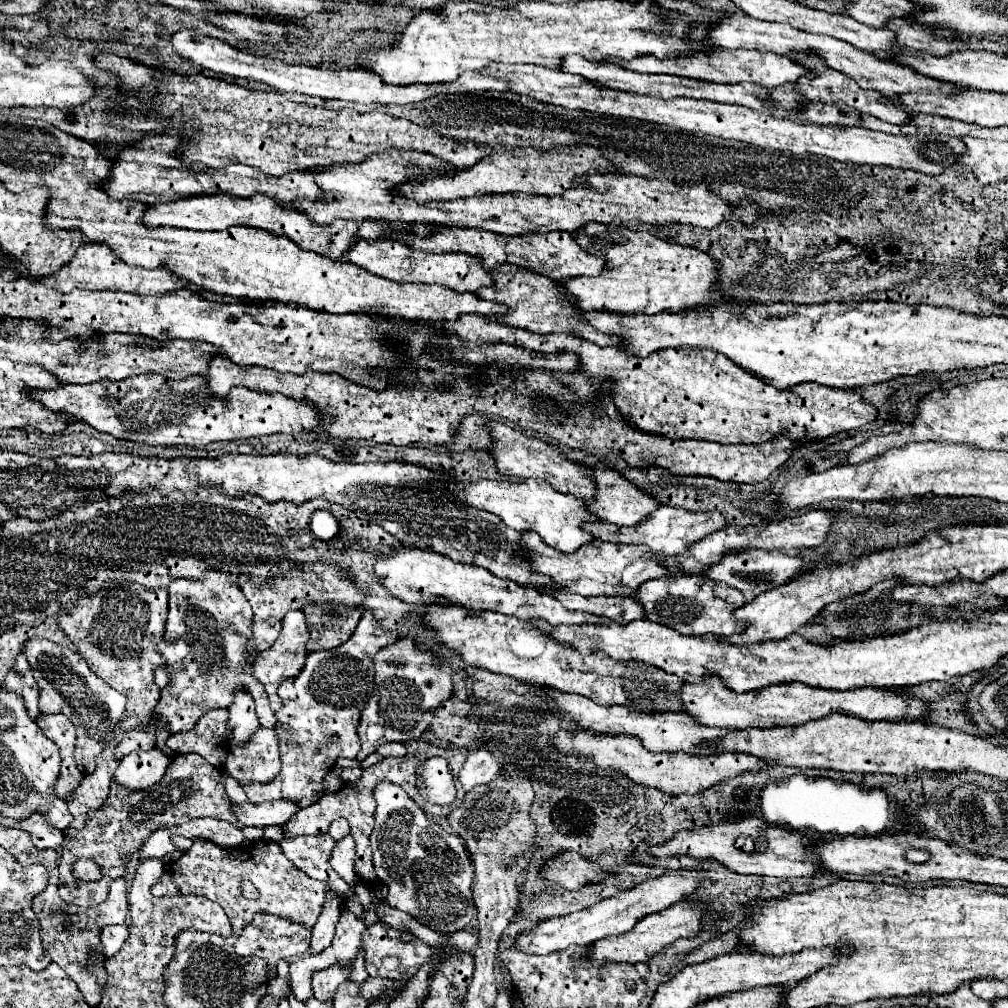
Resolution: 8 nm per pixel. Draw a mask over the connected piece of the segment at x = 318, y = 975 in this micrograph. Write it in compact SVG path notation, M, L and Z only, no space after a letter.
M334 965L334 969L324 969L324 971L312 973L314 997L318 997L320 1001L330 1001L334 997L336 987L350 977L350 969L352 969L352 965L350 967Z

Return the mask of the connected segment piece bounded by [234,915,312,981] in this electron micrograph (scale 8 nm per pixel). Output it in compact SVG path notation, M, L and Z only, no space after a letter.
M258 915L252 923L248 923L244 929L242 929L242 941L244 943L234 943L234 951L242 957L260 957L266 961L266 971L268 971L268 979L274 981L278 975L276 975L276 967L278 967L278 961L280 959L294 959L298 955L302 955L304 951L310 949L310 933L312 929L300 925L300 923L294 923L294 921L288 921L284 917L276 917L276 915Z

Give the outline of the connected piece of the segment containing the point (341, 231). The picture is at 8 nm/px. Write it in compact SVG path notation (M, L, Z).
M216 193L216 195L198 195L198 197L188 197L182 201L150 205L150 207L146 207L142 223L148 229L172 225L172 227L198 229L198 231L224 231L232 225L246 225L246 227L264 229L274 235L288 237L302 249L314 251L320 255L328 255L330 259L342 259L342 255L352 247L354 229L358 229L356 221L336 221L334 225L318 225L318 223L310 221L304 213L286 211L274 199L262 197L260 193L254 197L248 197L248 199L240 199L240 197L234 197L228 193Z

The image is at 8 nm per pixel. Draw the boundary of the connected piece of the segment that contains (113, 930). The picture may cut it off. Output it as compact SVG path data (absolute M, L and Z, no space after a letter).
M108 925L102 929L100 933L100 943L104 947L104 957L112 957L120 947L122 947L122 941L128 933L128 925Z

